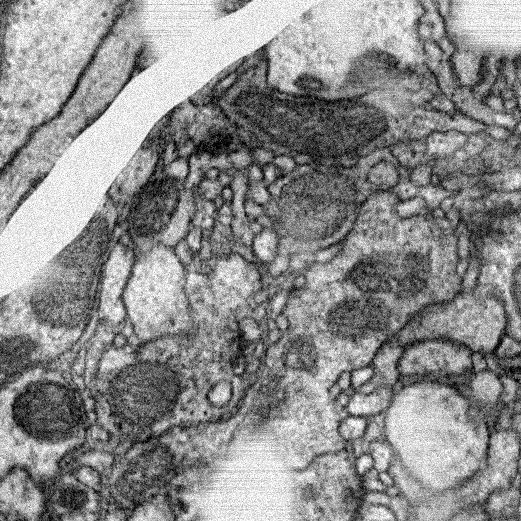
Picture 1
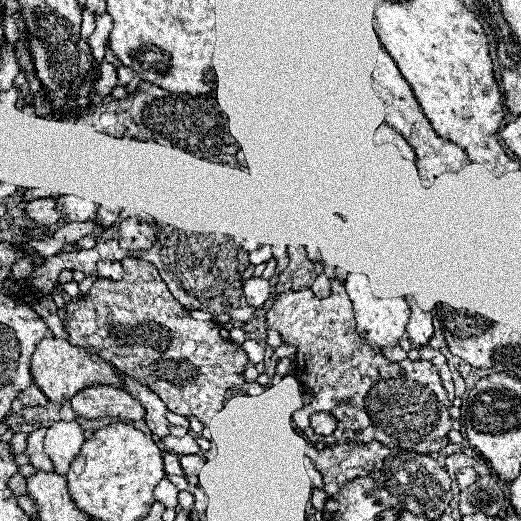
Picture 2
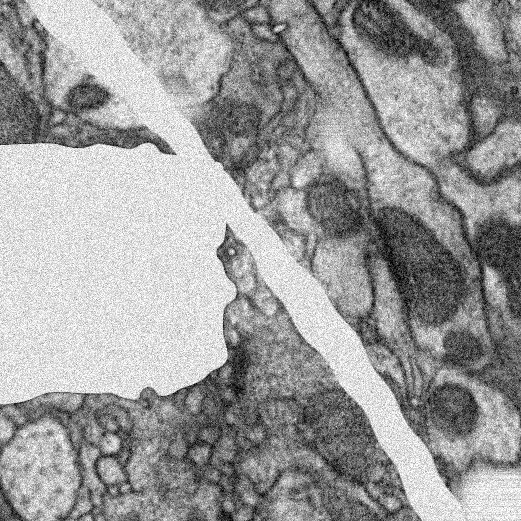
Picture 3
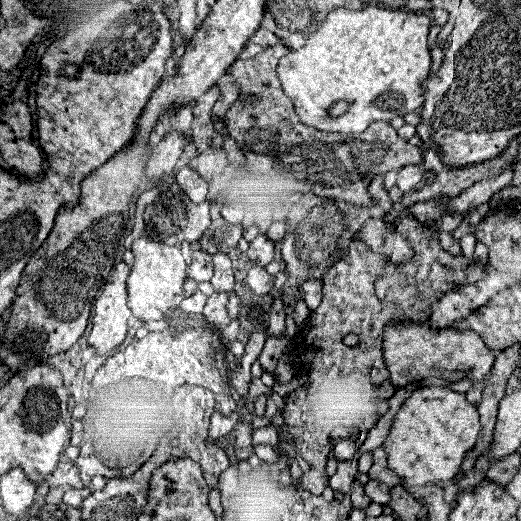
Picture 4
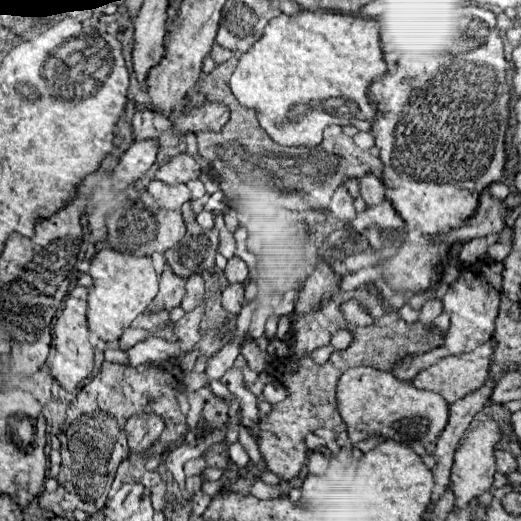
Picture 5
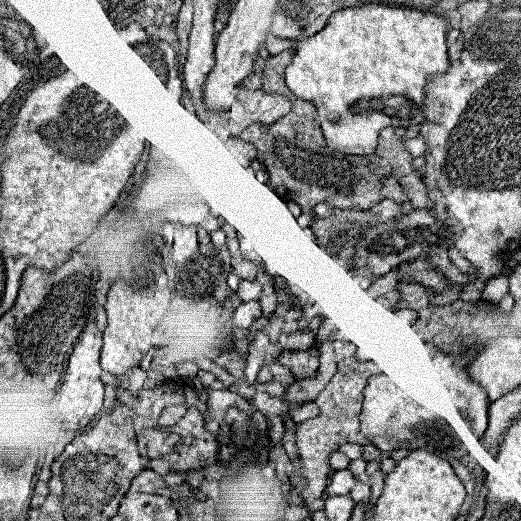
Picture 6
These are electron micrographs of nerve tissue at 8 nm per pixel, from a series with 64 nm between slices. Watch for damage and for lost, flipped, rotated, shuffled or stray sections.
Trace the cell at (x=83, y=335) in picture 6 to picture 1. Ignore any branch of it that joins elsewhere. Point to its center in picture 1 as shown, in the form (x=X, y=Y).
(x=122, y=261)

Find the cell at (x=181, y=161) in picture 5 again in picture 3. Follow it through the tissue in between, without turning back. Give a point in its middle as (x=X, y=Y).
(x=287, y=158)

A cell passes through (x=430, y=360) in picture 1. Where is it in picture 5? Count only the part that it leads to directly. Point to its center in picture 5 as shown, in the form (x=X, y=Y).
(x=375, y=405)

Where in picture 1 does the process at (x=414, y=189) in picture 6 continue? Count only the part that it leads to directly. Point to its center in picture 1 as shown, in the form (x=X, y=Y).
(x=443, y=143)

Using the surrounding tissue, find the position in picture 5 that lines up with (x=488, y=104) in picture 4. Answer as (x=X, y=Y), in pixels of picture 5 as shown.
(x=451, y=150)

